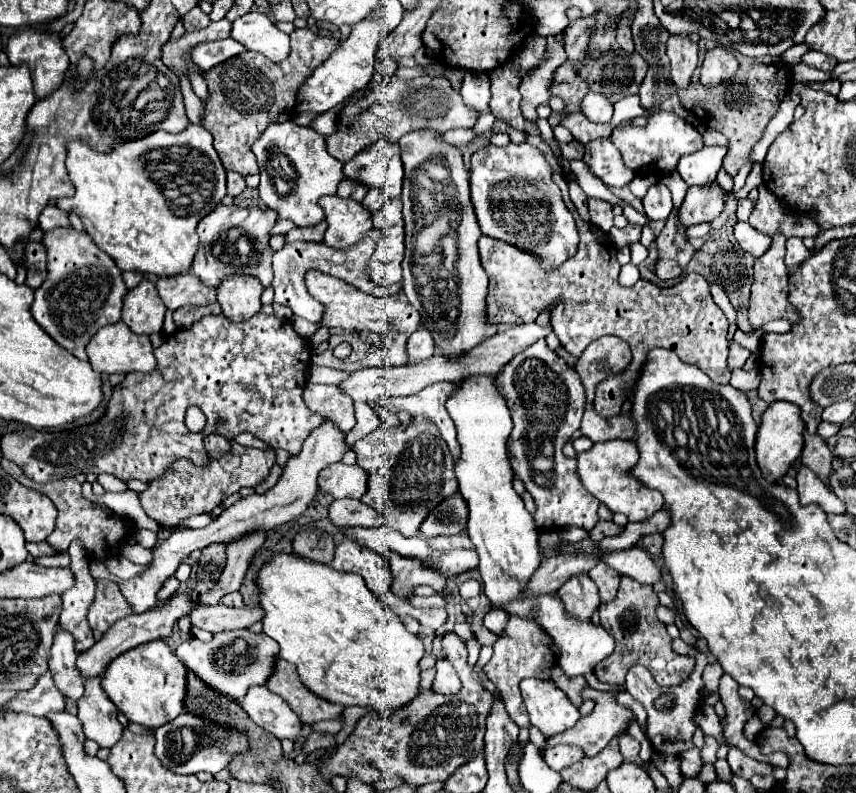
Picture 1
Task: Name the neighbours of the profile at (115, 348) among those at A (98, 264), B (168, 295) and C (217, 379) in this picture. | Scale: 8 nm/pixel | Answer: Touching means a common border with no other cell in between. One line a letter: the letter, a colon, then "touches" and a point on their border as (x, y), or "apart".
A: touches (94, 334)
B: apart
C: touches (147, 372)

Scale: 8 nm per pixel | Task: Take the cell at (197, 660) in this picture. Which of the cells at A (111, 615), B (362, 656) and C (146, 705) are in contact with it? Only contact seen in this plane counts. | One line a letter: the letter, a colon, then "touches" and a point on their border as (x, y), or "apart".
A: apart
B: touches (274, 640)
C: touches (181, 660)

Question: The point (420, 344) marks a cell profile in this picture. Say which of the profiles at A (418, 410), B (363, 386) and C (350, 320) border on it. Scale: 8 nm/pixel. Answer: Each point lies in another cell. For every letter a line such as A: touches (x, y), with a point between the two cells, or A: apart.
A: apart
B: touches (422, 360)
C: touches (414, 329)

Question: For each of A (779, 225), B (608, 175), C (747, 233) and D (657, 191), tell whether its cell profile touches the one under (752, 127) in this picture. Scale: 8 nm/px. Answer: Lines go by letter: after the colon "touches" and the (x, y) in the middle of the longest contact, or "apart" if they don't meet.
A: apart
B: apart
C: apart
D: apart

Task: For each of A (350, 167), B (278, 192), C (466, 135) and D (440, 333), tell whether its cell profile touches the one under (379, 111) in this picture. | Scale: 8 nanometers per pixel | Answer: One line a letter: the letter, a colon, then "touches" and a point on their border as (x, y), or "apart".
A: touches (370, 144)
B: touches (330, 153)
C: touches (454, 129)
D: touches (418, 129)

